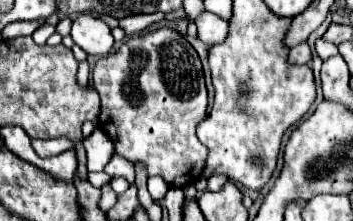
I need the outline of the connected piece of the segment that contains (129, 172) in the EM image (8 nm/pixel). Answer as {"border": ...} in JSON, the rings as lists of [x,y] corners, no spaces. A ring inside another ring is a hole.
{"border":[[[113,153],[113,157],[111,157],[111,161],[109,161],[109,165],[105,167],[105,173],[107,175],[121,175],[121,177],[125,177],[129,183],[133,183],[135,181],[135,171],[133,171],[133,163],[129,163],[125,157],[121,157],[121,155],[117,155],[117,153]]]}

